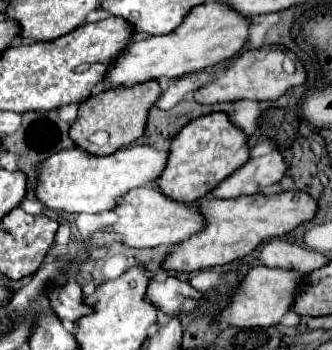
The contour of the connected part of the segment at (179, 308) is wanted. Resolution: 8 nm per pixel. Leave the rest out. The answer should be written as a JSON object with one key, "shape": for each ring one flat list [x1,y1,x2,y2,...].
{"shape":[[168,276,164,282,152,280,146,288,146,298,164,314,190,312,198,306,202,294,194,290,188,282,182,282,174,276]]}

